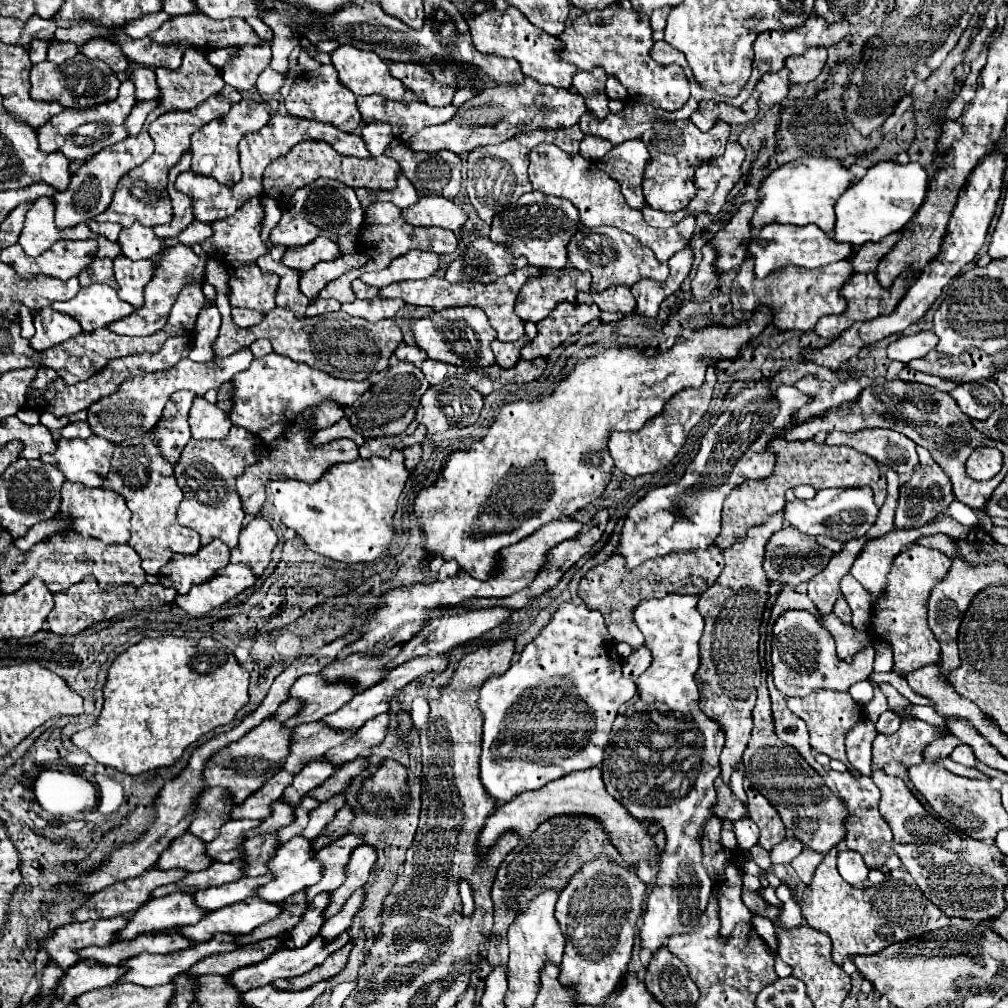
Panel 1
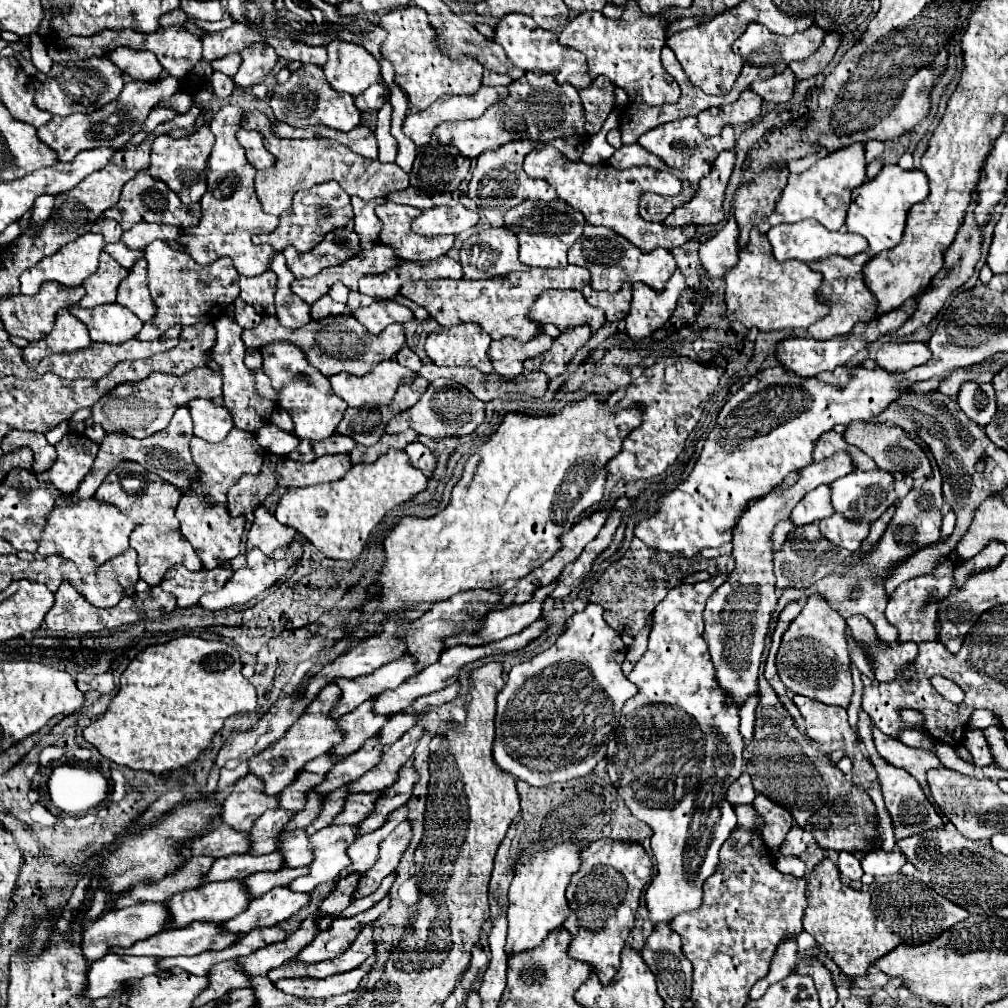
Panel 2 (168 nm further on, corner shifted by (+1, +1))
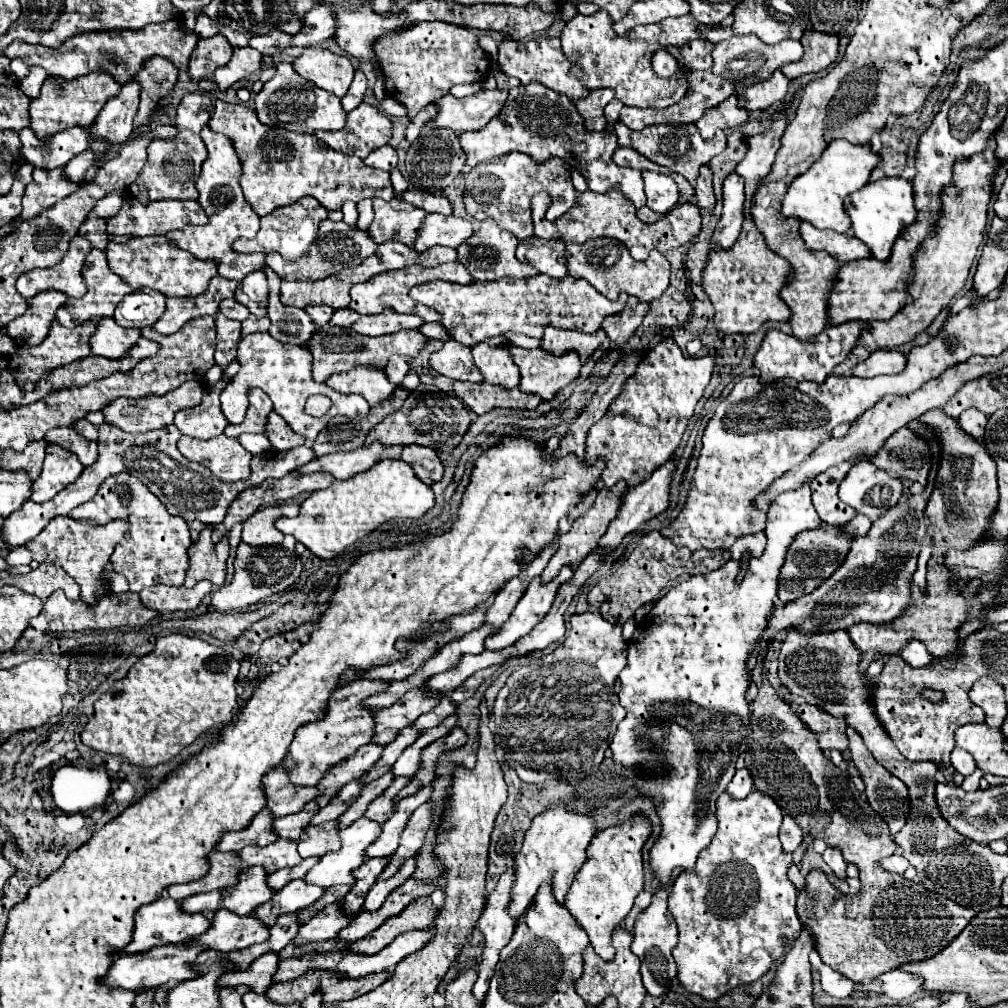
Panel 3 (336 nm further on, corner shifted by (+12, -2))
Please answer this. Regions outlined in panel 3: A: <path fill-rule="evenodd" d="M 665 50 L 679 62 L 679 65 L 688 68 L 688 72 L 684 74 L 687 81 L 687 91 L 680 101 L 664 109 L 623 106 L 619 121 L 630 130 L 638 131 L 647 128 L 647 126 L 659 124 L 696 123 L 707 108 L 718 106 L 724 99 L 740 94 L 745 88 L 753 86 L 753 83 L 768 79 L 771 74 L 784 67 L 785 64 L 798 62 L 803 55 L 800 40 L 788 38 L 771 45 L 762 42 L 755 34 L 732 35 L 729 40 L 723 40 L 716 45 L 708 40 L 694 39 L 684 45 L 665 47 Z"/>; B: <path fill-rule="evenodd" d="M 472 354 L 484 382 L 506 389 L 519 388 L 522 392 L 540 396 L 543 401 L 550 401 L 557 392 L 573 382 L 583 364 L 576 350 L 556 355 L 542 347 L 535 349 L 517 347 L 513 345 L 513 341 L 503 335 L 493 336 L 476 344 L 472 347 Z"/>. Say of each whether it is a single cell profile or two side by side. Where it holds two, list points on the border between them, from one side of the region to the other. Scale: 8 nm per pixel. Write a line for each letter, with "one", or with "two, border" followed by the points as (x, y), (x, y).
A: two, border (715, 45), (710, 52), (713, 64), (710, 69), (688, 71)
B: two, border (513, 345), (510, 348), (511, 357), (519, 368), (520, 375), (517, 387)

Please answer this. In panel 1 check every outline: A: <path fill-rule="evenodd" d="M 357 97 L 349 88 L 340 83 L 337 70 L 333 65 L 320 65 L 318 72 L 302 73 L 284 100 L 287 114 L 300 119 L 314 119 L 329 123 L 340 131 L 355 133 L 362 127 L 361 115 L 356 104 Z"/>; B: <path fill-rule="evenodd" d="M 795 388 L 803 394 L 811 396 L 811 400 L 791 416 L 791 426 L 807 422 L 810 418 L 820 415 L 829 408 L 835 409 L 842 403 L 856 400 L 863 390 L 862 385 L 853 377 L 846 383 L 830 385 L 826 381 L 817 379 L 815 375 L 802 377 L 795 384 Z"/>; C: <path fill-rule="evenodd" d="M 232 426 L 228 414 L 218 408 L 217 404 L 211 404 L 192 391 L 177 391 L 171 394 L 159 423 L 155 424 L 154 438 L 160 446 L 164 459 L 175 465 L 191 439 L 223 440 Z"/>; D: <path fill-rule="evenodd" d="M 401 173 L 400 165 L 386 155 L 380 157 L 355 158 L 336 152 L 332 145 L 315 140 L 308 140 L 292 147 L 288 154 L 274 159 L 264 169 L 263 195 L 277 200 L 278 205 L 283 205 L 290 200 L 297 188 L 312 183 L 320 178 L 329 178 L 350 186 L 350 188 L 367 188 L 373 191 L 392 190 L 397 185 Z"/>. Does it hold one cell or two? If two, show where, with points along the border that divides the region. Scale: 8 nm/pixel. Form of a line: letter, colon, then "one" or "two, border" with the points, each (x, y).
A: one
B: one
C: two, border (197, 397), (192, 401), (187, 417), (191, 438)
D: one

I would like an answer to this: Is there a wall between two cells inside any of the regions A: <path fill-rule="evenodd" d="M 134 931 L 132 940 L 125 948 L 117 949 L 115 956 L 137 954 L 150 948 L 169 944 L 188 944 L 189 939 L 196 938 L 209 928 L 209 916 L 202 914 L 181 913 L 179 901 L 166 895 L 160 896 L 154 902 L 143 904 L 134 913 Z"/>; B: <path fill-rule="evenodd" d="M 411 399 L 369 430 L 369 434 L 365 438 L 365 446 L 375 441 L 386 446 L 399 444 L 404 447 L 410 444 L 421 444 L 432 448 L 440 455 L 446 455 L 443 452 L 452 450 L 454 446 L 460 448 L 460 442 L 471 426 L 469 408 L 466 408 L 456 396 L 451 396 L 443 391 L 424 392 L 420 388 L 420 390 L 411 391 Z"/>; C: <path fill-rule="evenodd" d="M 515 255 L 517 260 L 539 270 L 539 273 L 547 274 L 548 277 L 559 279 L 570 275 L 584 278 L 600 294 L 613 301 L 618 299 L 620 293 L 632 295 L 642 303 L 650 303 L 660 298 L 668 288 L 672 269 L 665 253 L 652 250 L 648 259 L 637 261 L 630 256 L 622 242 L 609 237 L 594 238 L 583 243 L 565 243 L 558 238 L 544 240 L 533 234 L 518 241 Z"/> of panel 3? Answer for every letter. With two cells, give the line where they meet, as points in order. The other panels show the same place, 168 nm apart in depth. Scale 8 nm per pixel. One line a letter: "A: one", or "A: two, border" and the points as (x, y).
A: one
B: one
C: two, border (565, 243), (564, 261), (568, 274)

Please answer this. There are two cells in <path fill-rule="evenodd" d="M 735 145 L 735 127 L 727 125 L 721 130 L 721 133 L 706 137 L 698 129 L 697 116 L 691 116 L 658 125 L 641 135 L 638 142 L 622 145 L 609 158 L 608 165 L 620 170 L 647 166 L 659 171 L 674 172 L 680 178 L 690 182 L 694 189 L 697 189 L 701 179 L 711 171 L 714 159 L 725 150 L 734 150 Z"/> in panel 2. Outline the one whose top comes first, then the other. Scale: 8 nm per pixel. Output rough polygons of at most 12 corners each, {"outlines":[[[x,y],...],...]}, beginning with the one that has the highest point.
{"outlines":[[[697,116],[648,130],[639,145],[694,189],[734,150],[735,127],[706,137]],[[638,142],[622,145],[608,165],[620,170],[647,166],[674,172]]]}

